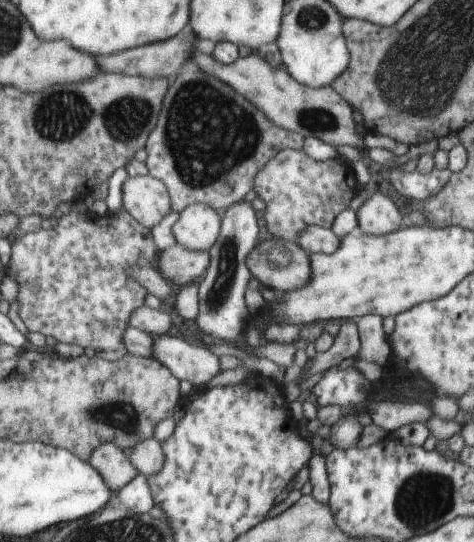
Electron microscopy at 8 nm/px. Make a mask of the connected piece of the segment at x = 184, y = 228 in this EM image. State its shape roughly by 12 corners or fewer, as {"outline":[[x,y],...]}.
{"outline":[[209,204],[180,212],[177,245],[207,252],[221,220]]}

